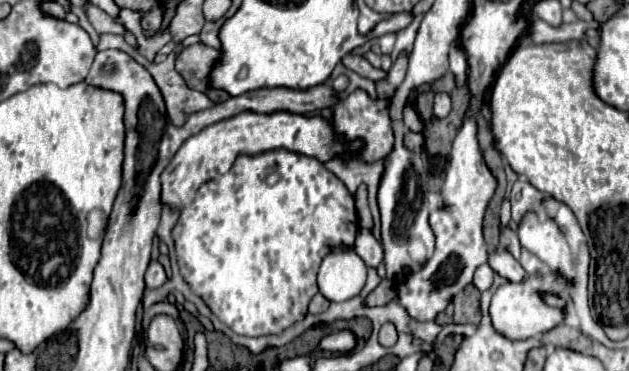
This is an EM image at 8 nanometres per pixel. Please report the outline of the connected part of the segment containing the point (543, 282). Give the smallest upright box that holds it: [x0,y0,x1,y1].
[490,274,566,340]

